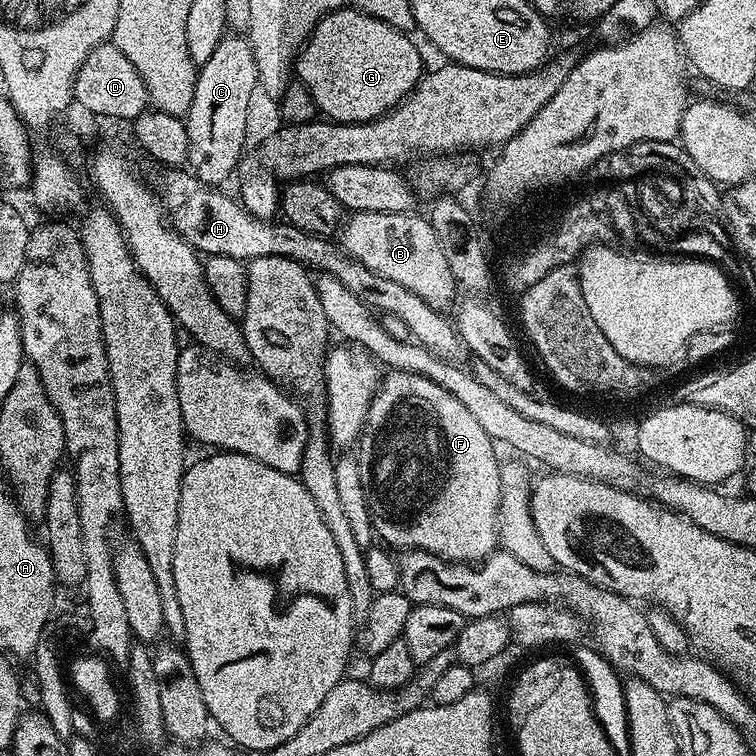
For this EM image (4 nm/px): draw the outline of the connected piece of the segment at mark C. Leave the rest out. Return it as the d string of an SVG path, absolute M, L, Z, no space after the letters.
M226 34L218 42L214 54L206 58L204 64L199 65L194 86L194 98L190 102L190 110L183 117L186 126L186 142L188 143L187 167L193 176L197 176L203 184L213 186L223 185L223 180L228 180L241 167L240 155L246 152L246 126L250 123L248 107L252 104L252 95L258 92L260 75L254 62L252 47L247 35L232 36Z

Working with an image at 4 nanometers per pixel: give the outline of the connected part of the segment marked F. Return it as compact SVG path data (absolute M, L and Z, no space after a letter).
M409 372L387 373L388 377L379 381L376 396L372 399L372 405L368 416L364 419L364 427L358 437L360 452L360 473L368 499L368 509L372 515L372 530L377 537L380 536L385 545L392 550L411 550L417 548L423 552L429 552L435 556L441 556L444 560L450 560L453 564L471 564L484 560L498 548L498 525L500 523L500 470L501 461L496 461L497 445L488 437L486 430L478 426L478 421L471 416L470 410L450 394L450 390L442 390L438 382L430 382L430 378L422 378L418 374Z

